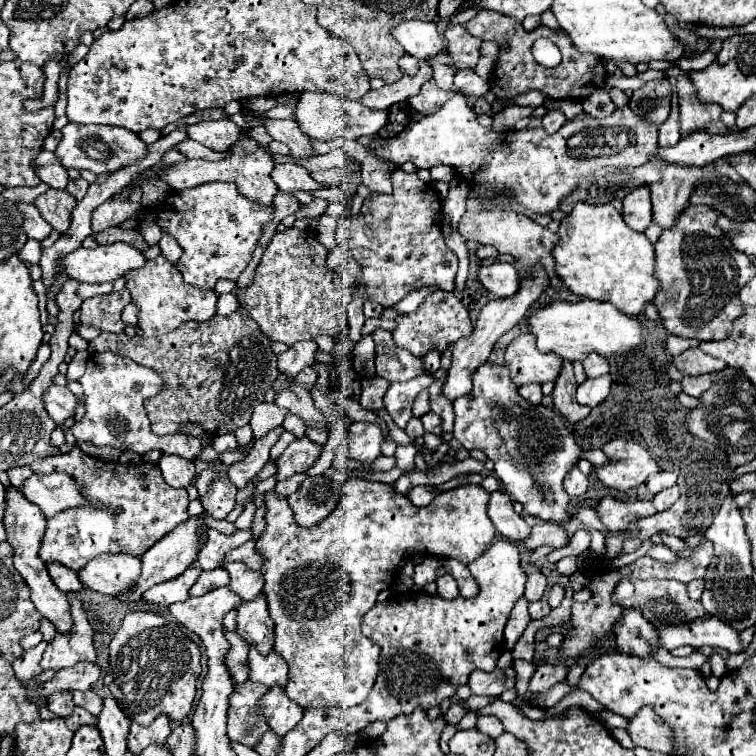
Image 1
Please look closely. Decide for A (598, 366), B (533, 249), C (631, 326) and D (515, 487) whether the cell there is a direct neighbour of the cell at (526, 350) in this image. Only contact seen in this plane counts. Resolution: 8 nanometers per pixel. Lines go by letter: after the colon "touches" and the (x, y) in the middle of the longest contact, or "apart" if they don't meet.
A: apart
B: apart
C: touches (543, 351)
D: touches (510, 376)

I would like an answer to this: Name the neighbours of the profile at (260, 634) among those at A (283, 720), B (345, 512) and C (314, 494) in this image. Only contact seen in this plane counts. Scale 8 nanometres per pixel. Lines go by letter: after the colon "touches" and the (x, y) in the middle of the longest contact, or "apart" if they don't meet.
A: apart
B: touches (271, 618)
C: apart

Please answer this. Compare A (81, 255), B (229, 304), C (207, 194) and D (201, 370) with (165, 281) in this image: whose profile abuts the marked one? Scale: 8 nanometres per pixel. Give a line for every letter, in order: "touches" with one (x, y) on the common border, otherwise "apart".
A: touches (135, 268)
B: touches (216, 303)
C: touches (187, 283)
D: touches (179, 325)

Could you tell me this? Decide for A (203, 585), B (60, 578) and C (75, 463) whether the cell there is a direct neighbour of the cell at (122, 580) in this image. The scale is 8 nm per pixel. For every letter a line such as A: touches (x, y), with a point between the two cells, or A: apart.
A: apart
B: touches (80, 580)
C: touches (109, 553)

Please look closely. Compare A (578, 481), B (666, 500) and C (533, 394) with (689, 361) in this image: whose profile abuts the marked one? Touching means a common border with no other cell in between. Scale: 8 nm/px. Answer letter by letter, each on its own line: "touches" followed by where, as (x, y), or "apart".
A: apart
B: apart
C: apart

